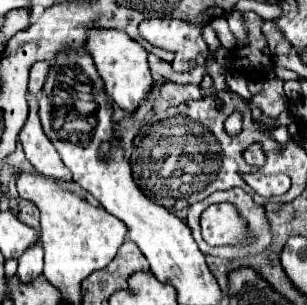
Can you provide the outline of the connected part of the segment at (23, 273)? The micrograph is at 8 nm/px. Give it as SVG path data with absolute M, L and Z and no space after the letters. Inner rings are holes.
M33 245L31 249L27 249L27 253L23 253L23 257L19 257L19 269L17 275L21 281L31 281L35 277L39 277L43 273L43 247Z

